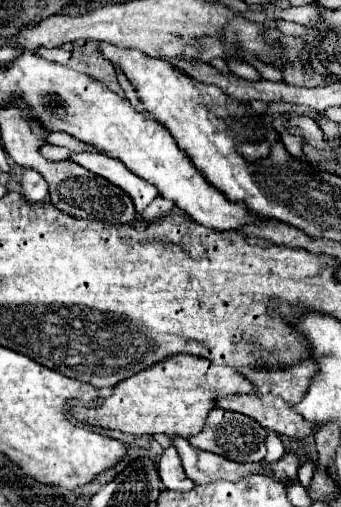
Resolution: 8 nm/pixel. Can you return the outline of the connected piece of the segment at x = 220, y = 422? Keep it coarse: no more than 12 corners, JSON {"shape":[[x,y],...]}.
{"shape":[[213,409],[195,449],[253,463],[267,453],[257,421]]}

